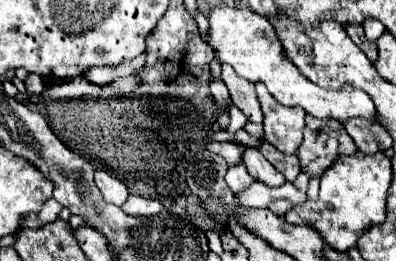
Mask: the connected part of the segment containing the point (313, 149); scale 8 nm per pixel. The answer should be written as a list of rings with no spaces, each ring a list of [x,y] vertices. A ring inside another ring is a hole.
[[[310,114],[306,116],[304,142],[296,154],[300,158],[302,172],[306,172],[310,178],[322,176],[326,166],[330,166],[336,156],[356,152],[356,144],[352,144],[352,138],[338,120],[320,120]]]

